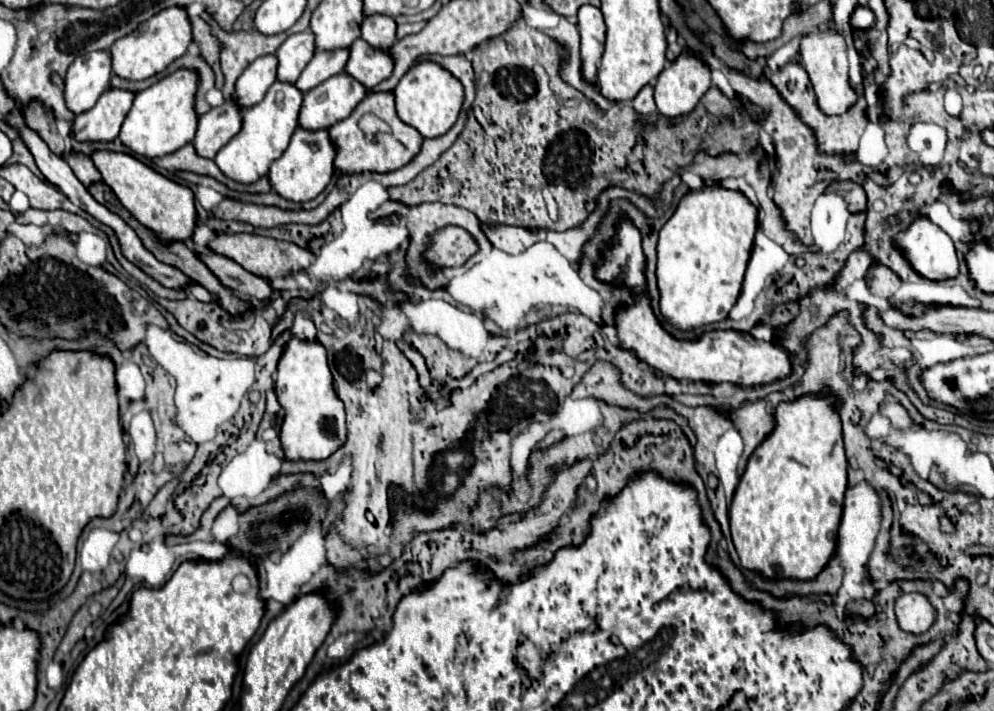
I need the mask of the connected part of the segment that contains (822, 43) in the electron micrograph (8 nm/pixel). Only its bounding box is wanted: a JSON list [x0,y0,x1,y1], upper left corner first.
[800,30,858,116]

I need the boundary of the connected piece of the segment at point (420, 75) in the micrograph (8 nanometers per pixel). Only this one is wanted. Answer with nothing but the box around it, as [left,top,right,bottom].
[394,60,464,138]

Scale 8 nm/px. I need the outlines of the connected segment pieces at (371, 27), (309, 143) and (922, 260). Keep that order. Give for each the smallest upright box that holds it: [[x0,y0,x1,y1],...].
[[362,16,396,52],[268,126,334,202],[892,214,960,282]]

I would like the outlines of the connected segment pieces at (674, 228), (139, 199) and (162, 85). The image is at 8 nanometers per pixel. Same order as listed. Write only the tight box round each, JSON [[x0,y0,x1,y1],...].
[[656,184,758,332],[92,152,196,244],[118,70,198,158]]

